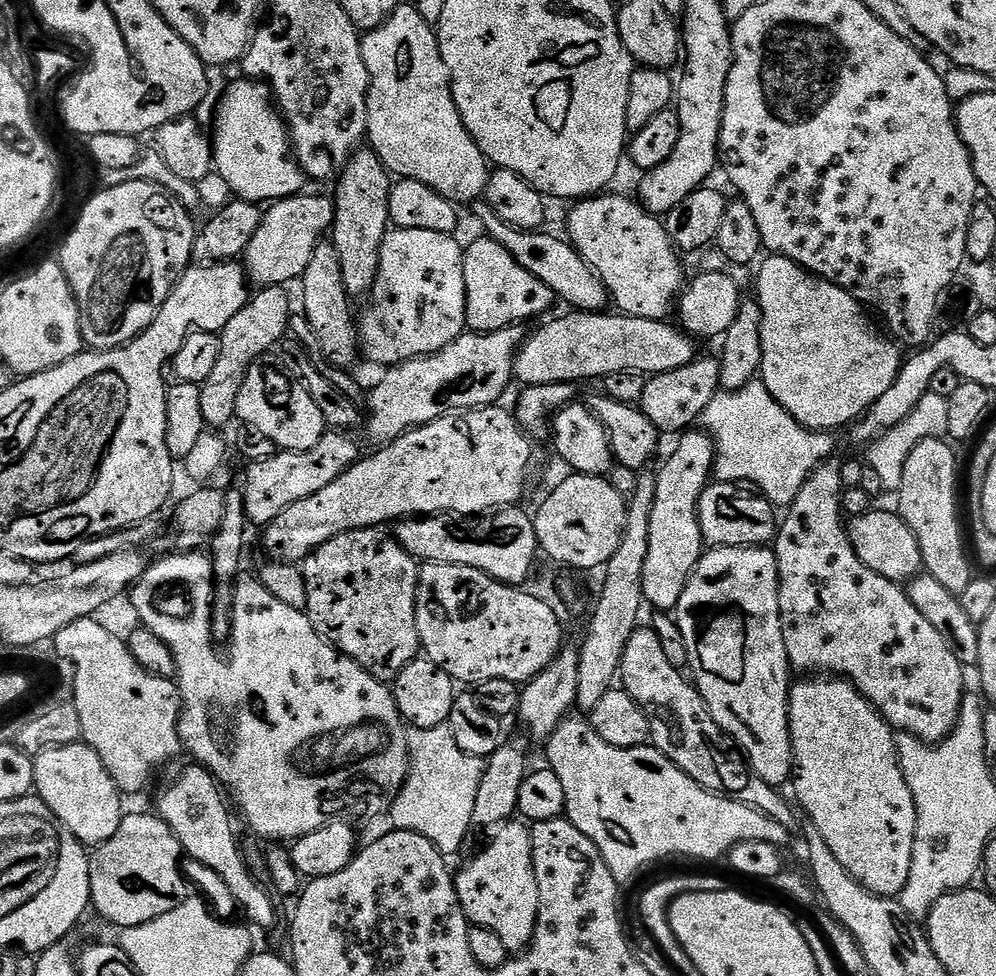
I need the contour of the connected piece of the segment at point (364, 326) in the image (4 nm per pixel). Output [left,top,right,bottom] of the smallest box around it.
[358,228,466,366]

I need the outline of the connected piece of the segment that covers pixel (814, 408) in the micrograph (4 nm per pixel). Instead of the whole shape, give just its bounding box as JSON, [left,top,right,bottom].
[754,254,902,432]

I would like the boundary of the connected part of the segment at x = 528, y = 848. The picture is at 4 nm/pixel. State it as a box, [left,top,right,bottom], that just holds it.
[455,822,538,954]

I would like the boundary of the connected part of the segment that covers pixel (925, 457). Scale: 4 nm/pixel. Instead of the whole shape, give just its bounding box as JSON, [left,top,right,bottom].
[898,439,974,594]

